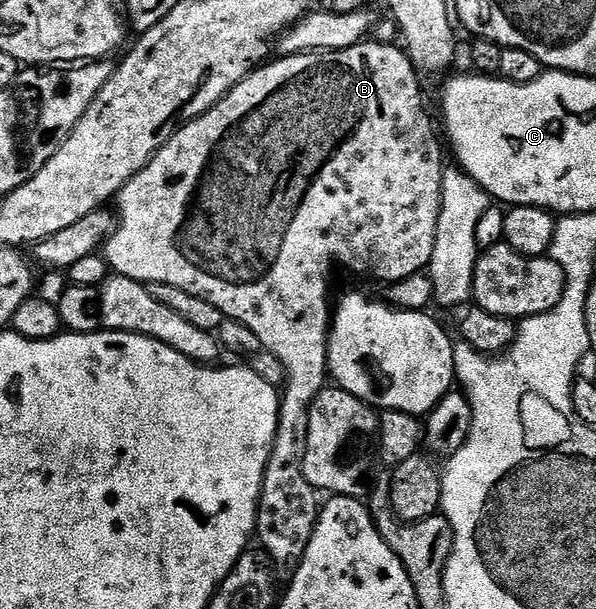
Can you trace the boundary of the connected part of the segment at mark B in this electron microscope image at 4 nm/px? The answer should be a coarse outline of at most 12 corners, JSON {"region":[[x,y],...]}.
{"region":[[409,54],[278,56],[117,192],[116,276],[285,365],[256,540],[292,570],[333,265],[439,248]]}

